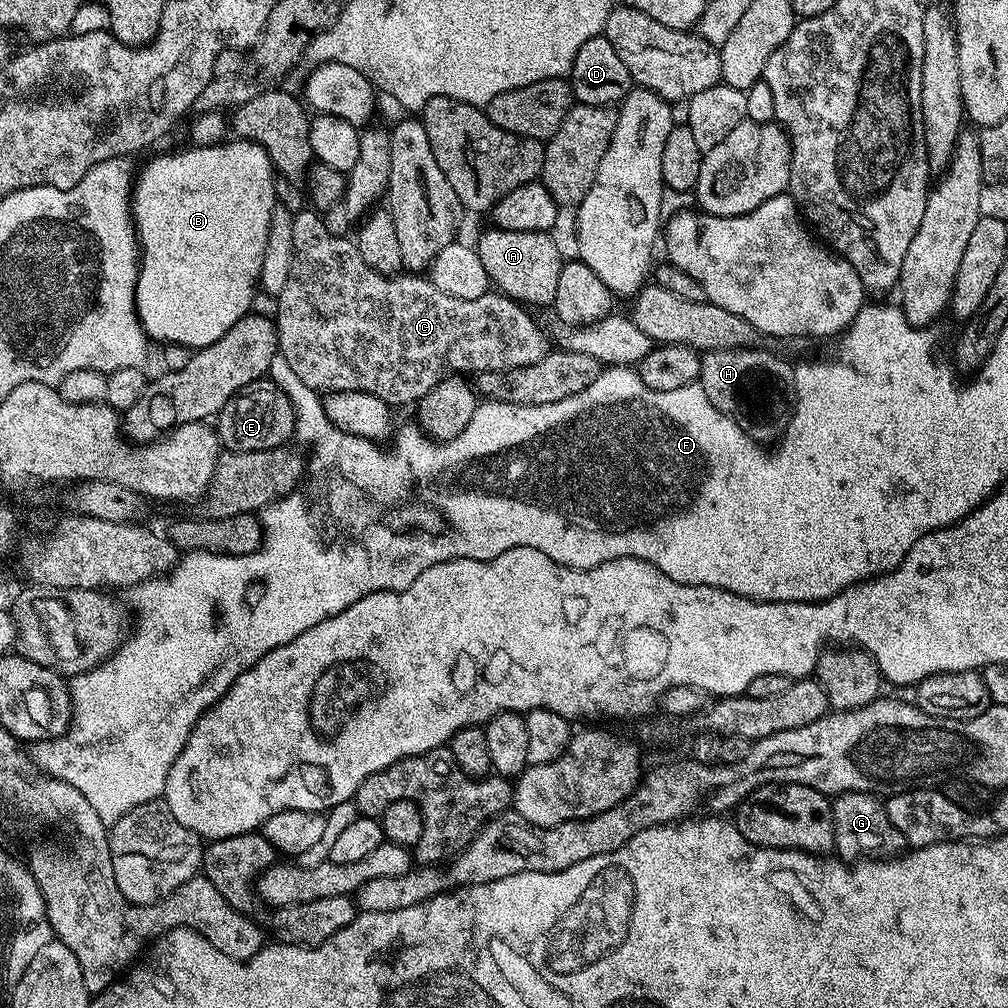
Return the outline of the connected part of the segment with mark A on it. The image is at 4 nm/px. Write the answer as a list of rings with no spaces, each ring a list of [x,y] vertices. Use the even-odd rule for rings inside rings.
[[[488,226],[474,240],[474,247],[478,258],[482,258],[482,266],[486,266],[486,274],[495,291],[521,305],[537,304],[547,309],[554,302],[554,294],[558,291],[558,274],[562,274],[562,266],[566,263],[565,257],[560,257],[560,248],[554,237],[546,232],[502,230]]]

